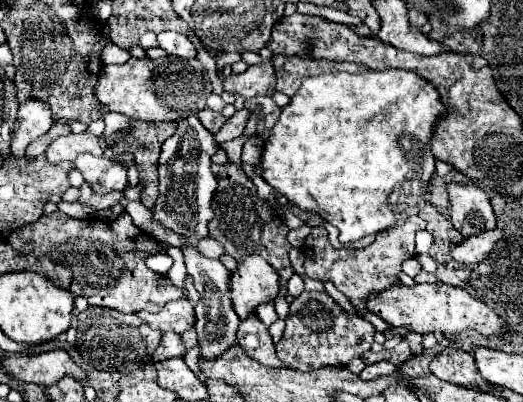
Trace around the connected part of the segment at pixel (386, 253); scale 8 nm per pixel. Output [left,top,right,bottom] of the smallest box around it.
[303,216,425,314]

